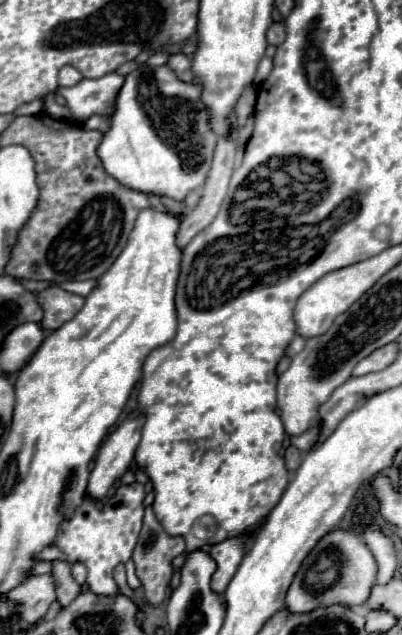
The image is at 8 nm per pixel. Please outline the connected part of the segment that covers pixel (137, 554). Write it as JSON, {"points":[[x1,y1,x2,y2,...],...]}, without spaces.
{"points":[[148,506,146,512,144,512,144,524,142,524,142,530,140,530,140,536,138,536,138,544,136,544,134,552,132,552,132,560,134,560,134,566,136,566,136,576,142,582,148,604,158,606,164,600,168,584,170,584,170,580,174,576,172,562,180,554,184,554,184,538,182,536,176,536,176,538,168,536,164,532,164,528,160,526,160,522,156,520,152,508]]}

